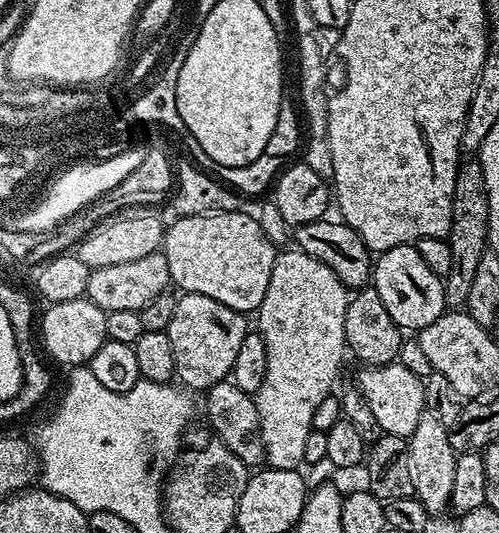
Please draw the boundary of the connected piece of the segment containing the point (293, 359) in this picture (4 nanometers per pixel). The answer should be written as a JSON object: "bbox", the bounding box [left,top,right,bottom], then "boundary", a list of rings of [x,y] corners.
{"bbox":[255,247,350,470],"boundary":[[[296,247],[278,252],[267,295],[263,295],[263,303],[255,311],[255,329],[267,347],[267,375],[263,375],[263,387],[259,387],[255,400],[261,420],[265,460],[270,469],[300,470],[305,465],[303,450],[307,444],[307,435],[314,429],[315,407],[319,407],[319,403],[323,403],[323,399],[334,392],[338,384],[337,372],[347,358],[345,320],[350,296],[350,290],[345,288],[339,275],[327,267],[327,263],[319,263],[319,259],[302,253]]]}

